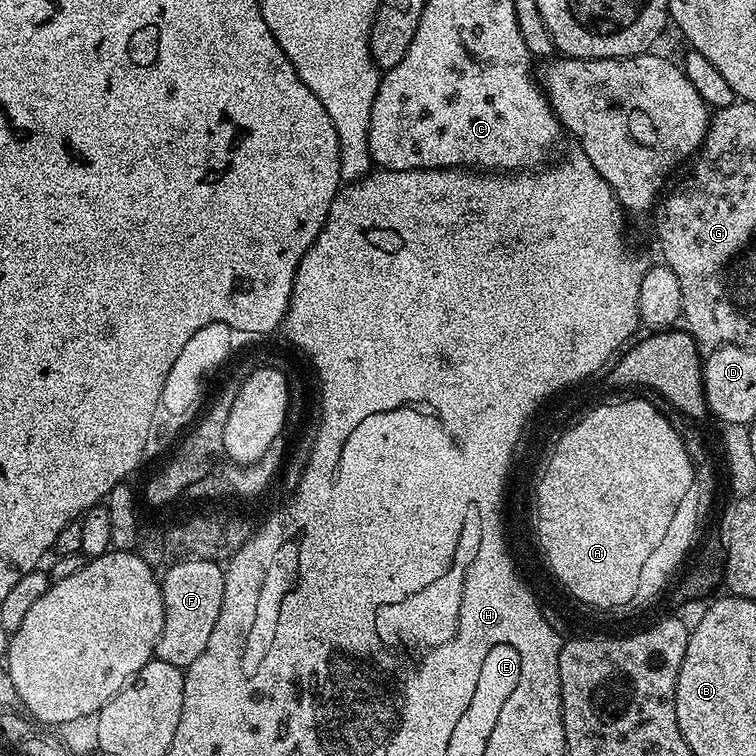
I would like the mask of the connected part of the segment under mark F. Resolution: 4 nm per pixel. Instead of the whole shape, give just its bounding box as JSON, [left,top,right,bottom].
[155,558,224,670]

